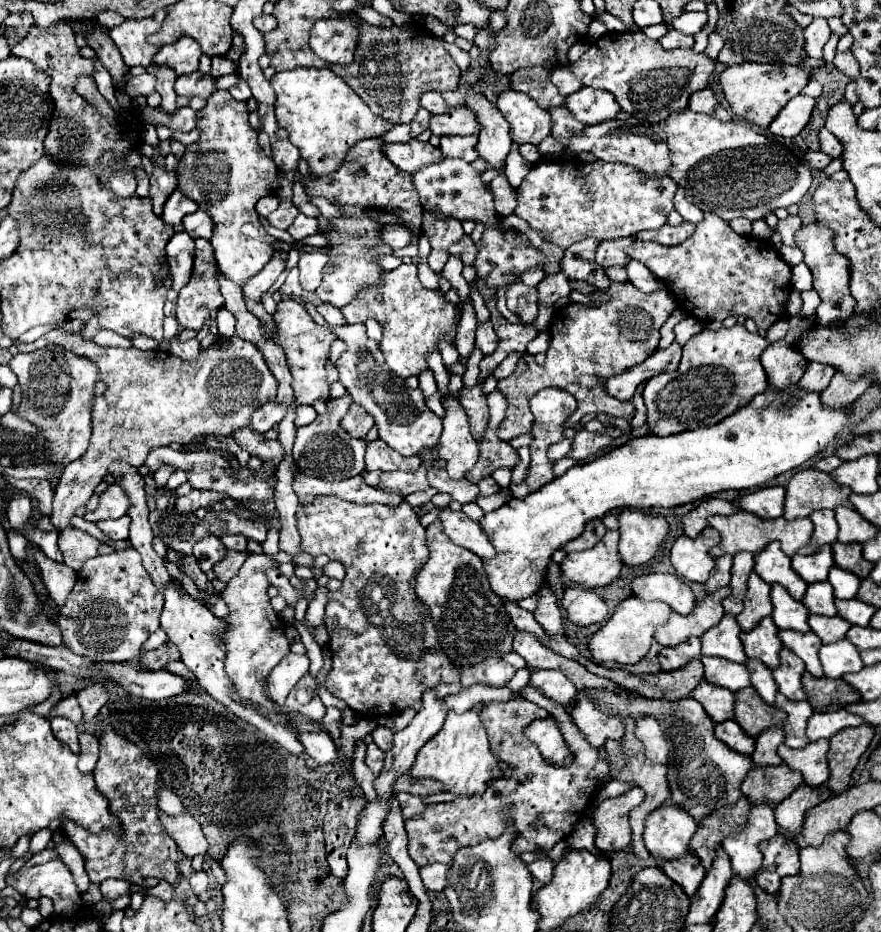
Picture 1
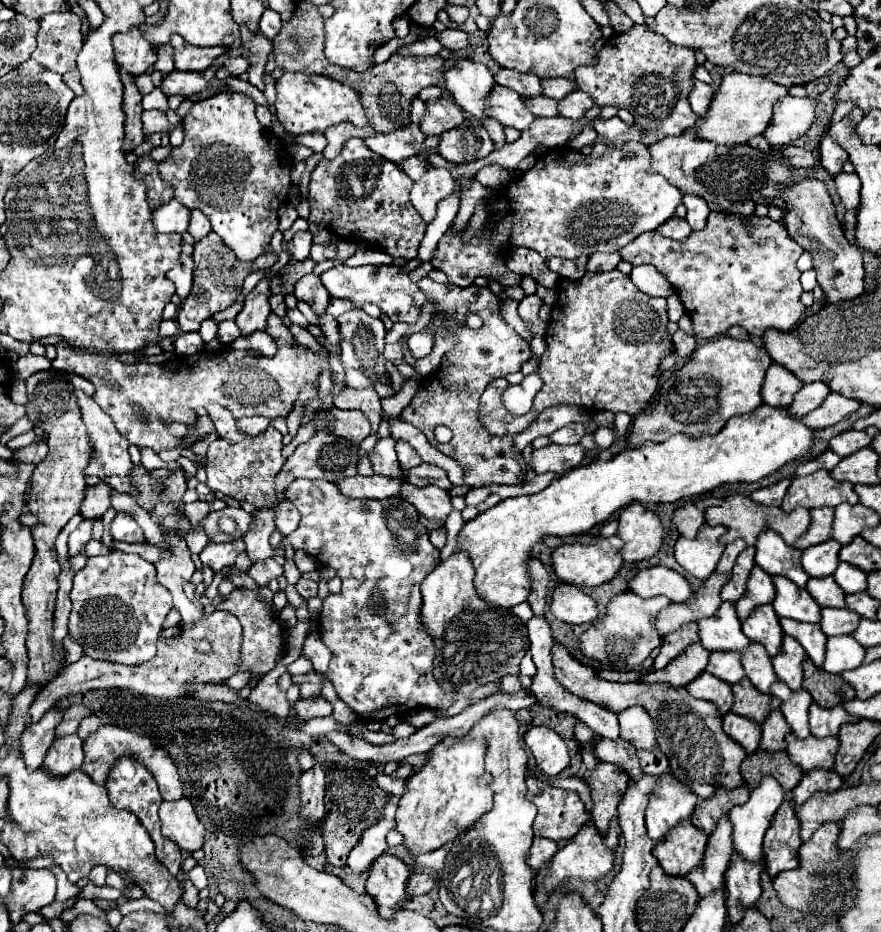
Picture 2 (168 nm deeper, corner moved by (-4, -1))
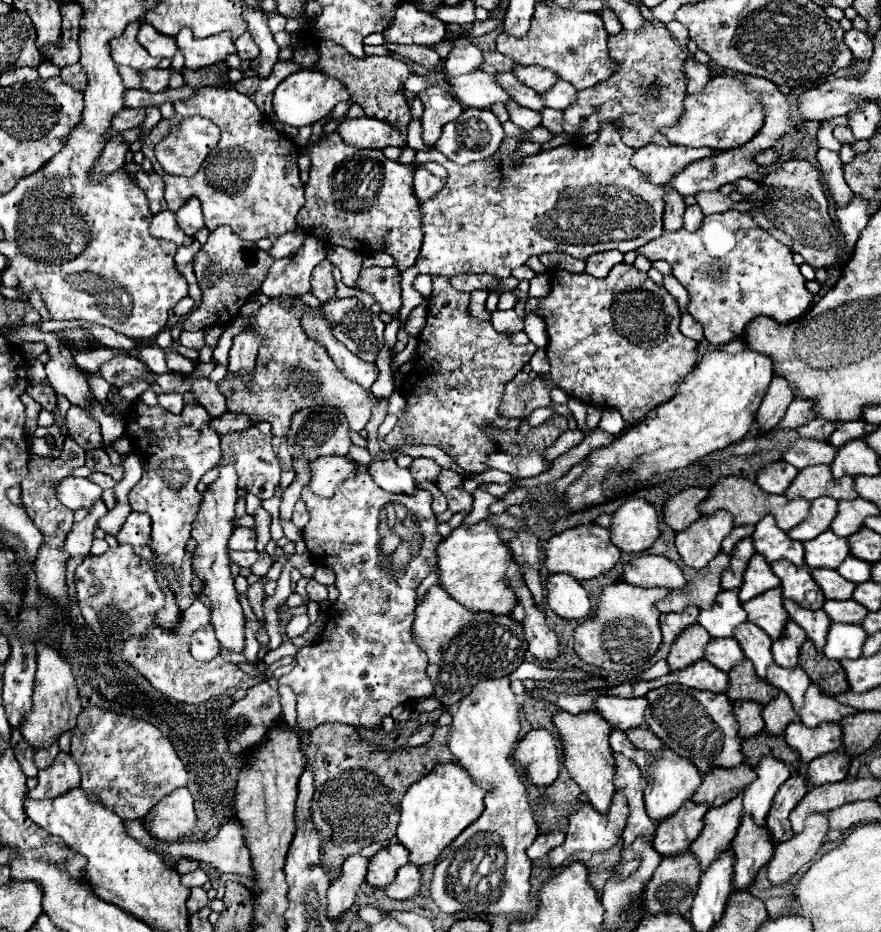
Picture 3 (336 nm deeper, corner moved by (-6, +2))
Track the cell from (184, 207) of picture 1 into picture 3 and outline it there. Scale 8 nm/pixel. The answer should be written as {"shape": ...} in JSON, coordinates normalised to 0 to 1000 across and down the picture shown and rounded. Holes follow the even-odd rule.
{"shape":[[[182,226],[175,231],[173,239],[170,239],[170,250],[177,256],[186,256],[186,259],[195,259],[200,263],[216,263],[220,256],[209,252],[209,248],[204,248],[204,244],[200,244],[200,235],[195,226]]]}

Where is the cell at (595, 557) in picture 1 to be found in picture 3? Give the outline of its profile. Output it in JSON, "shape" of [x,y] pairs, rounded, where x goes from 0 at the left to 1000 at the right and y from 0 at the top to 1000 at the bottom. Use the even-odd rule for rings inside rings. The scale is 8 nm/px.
{"shape":[[[670,561],[670,563],[656,563],[649,568],[642,568],[636,574],[624,576],[624,580],[617,585],[617,595],[620,595],[617,606],[624,615],[645,615],[652,621],[663,623],[692,613],[704,600],[704,589],[695,585],[690,568]]]}

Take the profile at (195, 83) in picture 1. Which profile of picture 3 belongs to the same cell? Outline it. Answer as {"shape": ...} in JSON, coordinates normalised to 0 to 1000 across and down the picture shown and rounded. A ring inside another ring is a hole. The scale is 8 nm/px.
{"shape":[[[191,74],[159,76],[159,85],[161,85],[161,93],[166,98],[173,98],[173,100],[188,98],[191,95],[191,85],[193,85],[193,76]]]}

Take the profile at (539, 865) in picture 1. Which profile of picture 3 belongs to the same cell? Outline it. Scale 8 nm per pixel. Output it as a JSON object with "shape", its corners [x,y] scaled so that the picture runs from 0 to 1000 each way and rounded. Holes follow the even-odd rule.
{"shape":[[[627,892],[627,894],[620,894],[620,896],[611,896],[606,900],[606,905],[599,909],[599,920],[604,924],[611,924],[611,922],[620,920],[624,911],[629,911],[638,905],[640,905],[640,894],[638,892]]]}

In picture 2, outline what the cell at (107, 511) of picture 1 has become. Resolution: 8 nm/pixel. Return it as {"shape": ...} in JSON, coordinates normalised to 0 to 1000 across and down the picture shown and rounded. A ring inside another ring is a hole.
{"shape":[[[114,517],[111,521],[98,526],[98,534],[93,536],[91,552],[93,556],[109,556],[118,554],[120,547],[125,545],[125,534],[127,534],[127,524],[120,517]]]}

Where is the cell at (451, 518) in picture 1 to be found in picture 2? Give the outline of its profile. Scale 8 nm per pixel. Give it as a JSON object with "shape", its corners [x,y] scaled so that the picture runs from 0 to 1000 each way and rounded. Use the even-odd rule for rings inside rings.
{"shape":[[[456,521],[456,532],[468,539],[468,543],[481,552],[486,558],[493,560],[504,560],[506,554],[513,549],[511,532],[506,526],[499,526],[495,521],[484,521],[484,524],[472,524],[472,521]]]}

